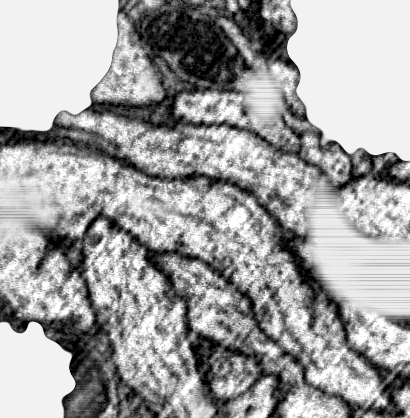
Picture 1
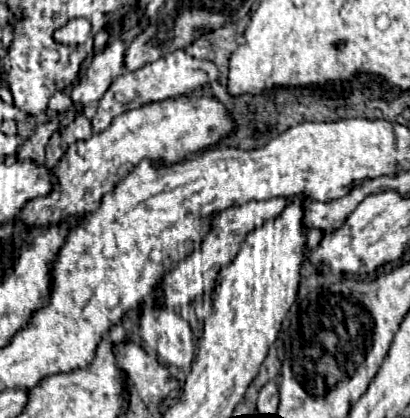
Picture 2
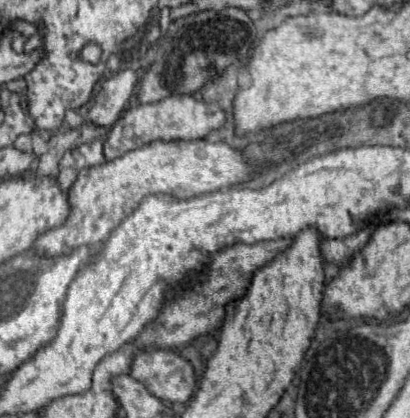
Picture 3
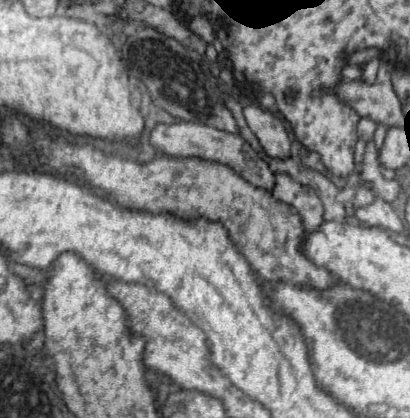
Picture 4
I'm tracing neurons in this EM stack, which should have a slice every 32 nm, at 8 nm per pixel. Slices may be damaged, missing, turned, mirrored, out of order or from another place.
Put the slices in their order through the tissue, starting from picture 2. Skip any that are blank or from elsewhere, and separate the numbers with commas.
2, 3, 4, 1

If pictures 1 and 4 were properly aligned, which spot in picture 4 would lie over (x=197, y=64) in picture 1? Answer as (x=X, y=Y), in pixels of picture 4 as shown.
(x=174, y=95)

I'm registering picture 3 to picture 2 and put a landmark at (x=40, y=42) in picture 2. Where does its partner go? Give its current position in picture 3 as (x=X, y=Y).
(x=59, y=59)

